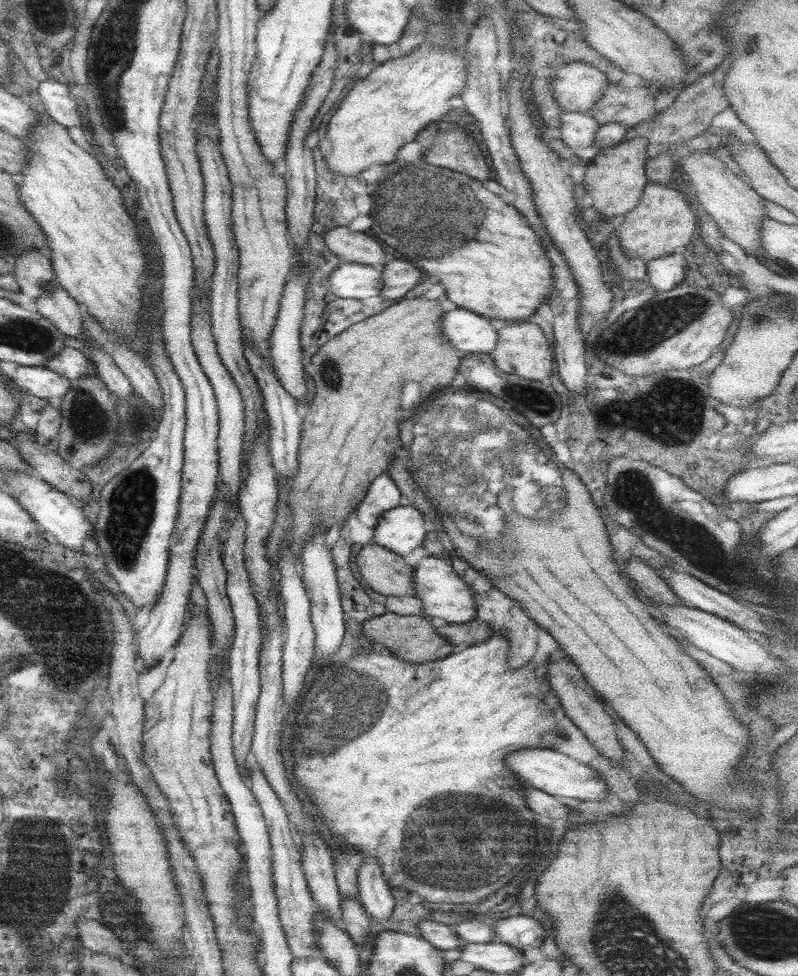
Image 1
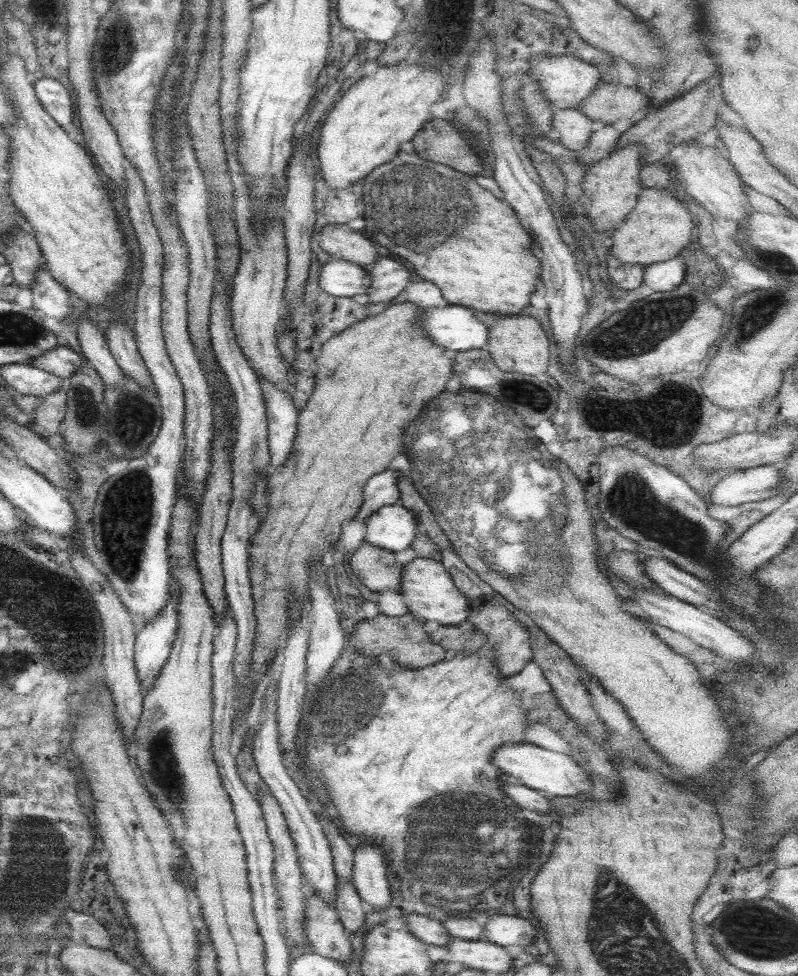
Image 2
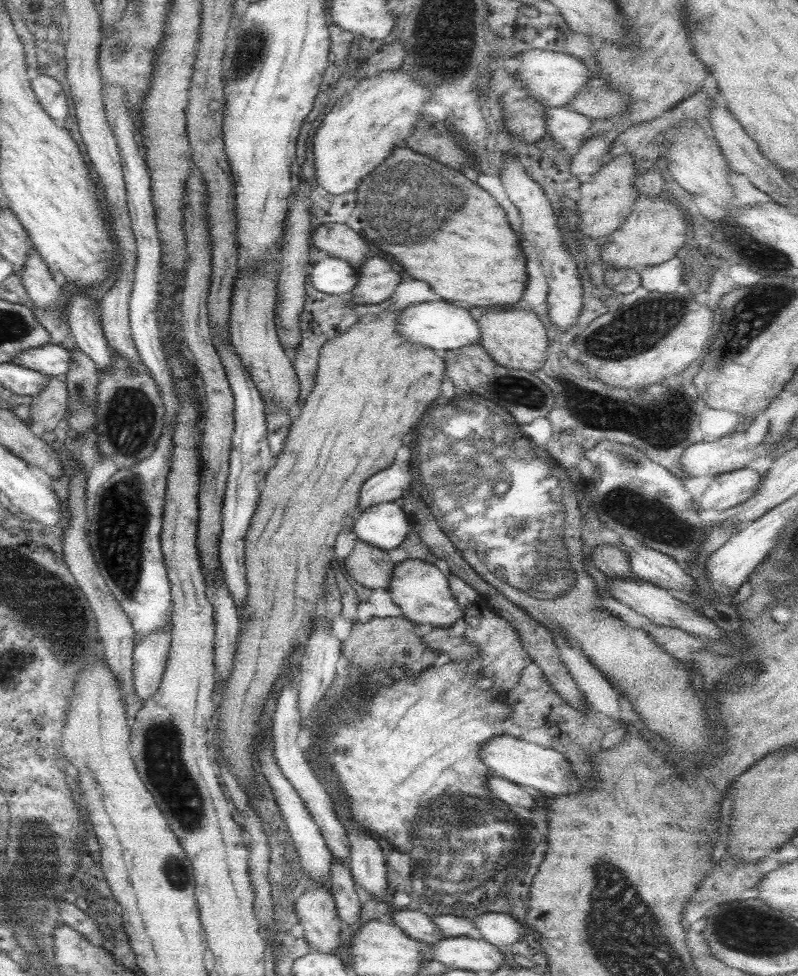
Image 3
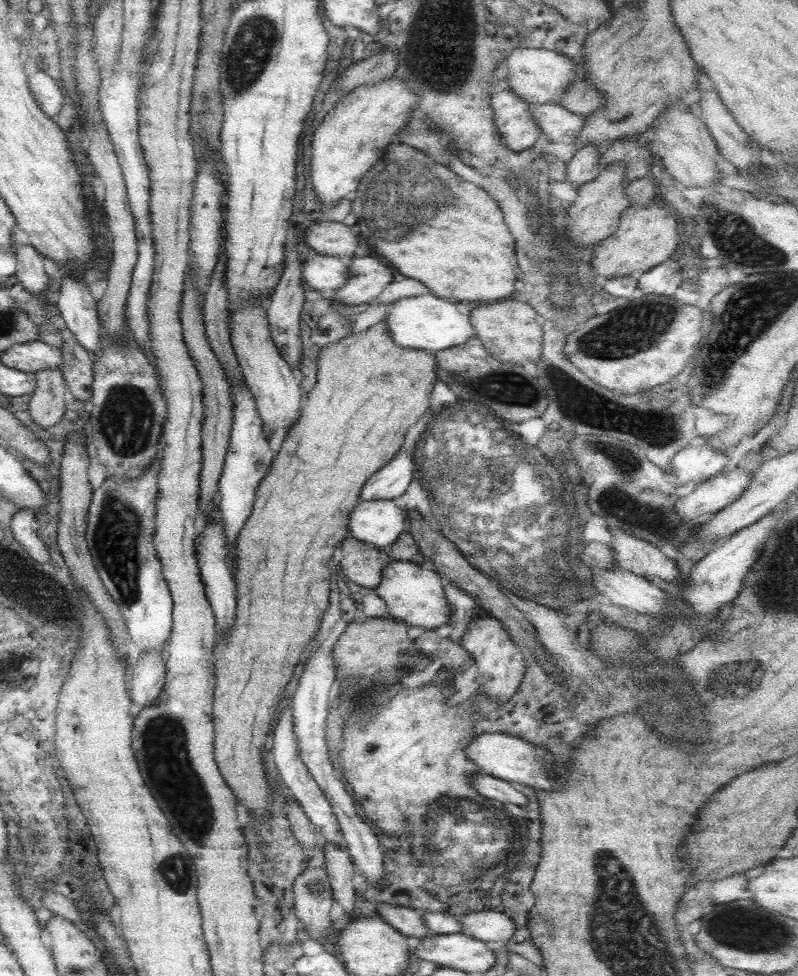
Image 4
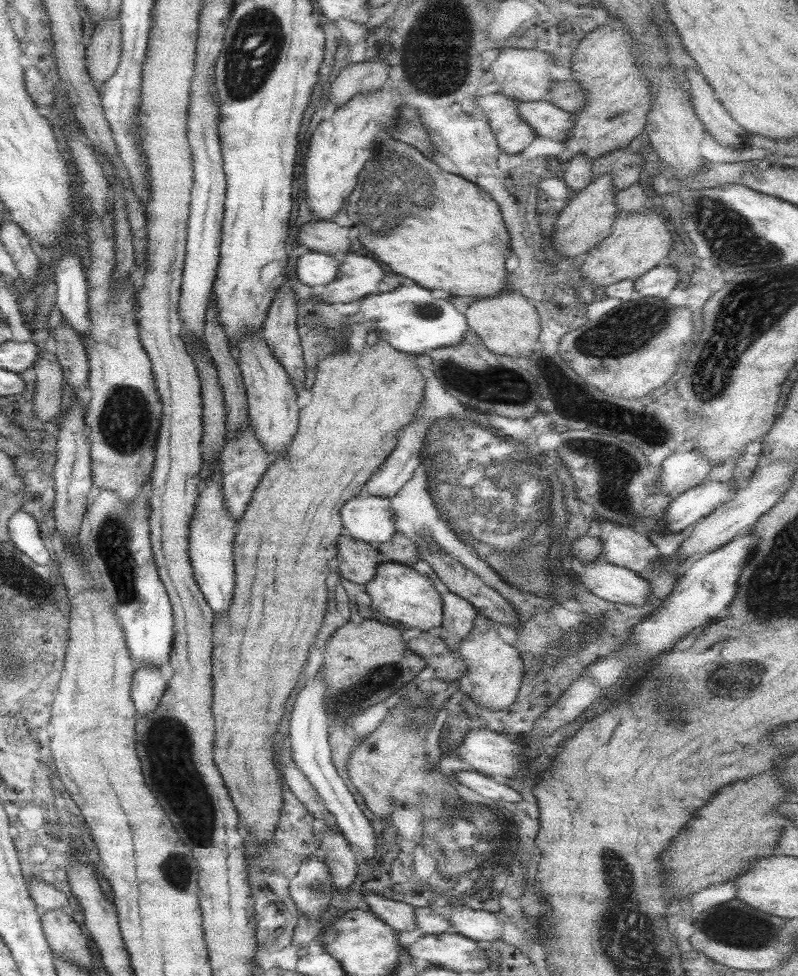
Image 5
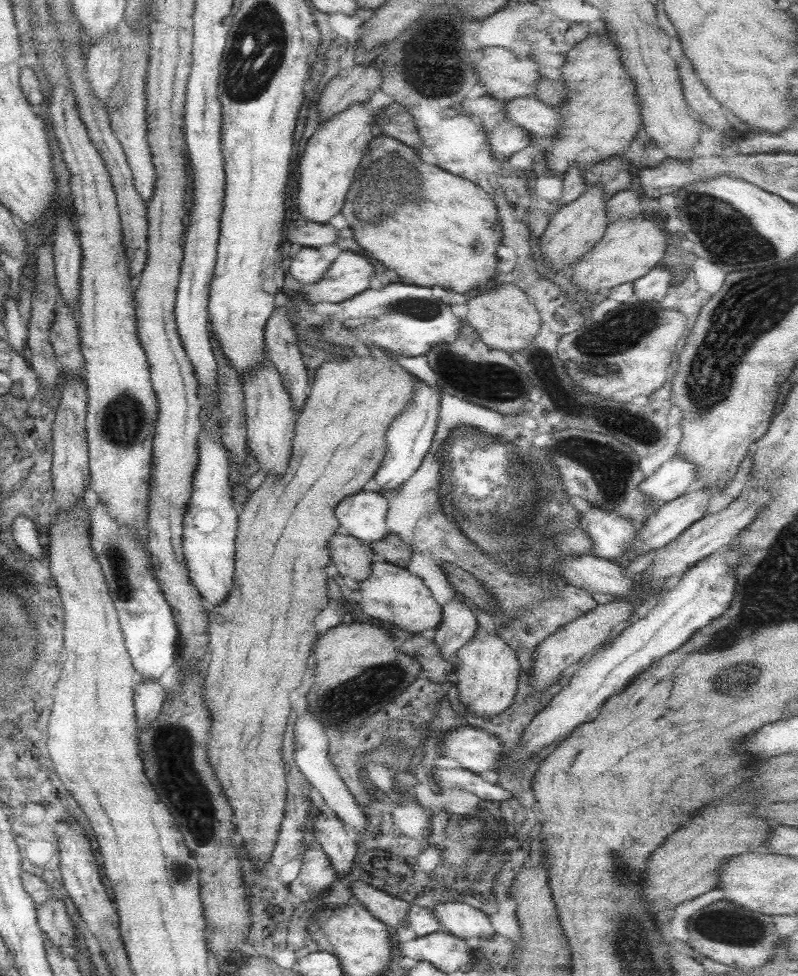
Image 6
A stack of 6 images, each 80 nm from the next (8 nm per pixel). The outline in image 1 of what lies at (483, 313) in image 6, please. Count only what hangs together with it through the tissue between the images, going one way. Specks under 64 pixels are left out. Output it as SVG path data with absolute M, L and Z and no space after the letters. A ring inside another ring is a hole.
M509 322L497 330L497 338L489 355L493 364L505 374L514 374L529 380L547 382L553 357L545 335L535 324Z

